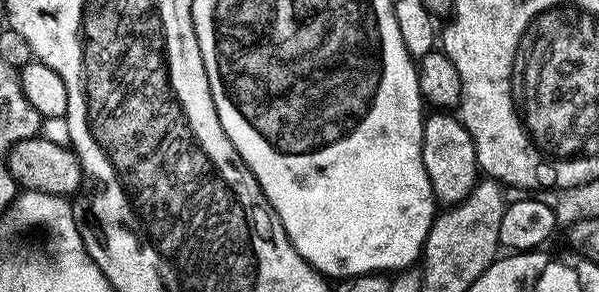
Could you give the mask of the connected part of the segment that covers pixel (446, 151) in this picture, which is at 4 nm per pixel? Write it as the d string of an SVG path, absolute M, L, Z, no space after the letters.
M438 110L433 114L435 116L427 115L422 125L424 170L428 170L428 182L434 191L435 201L446 206L459 204L480 179L476 146L457 115L446 110Z

